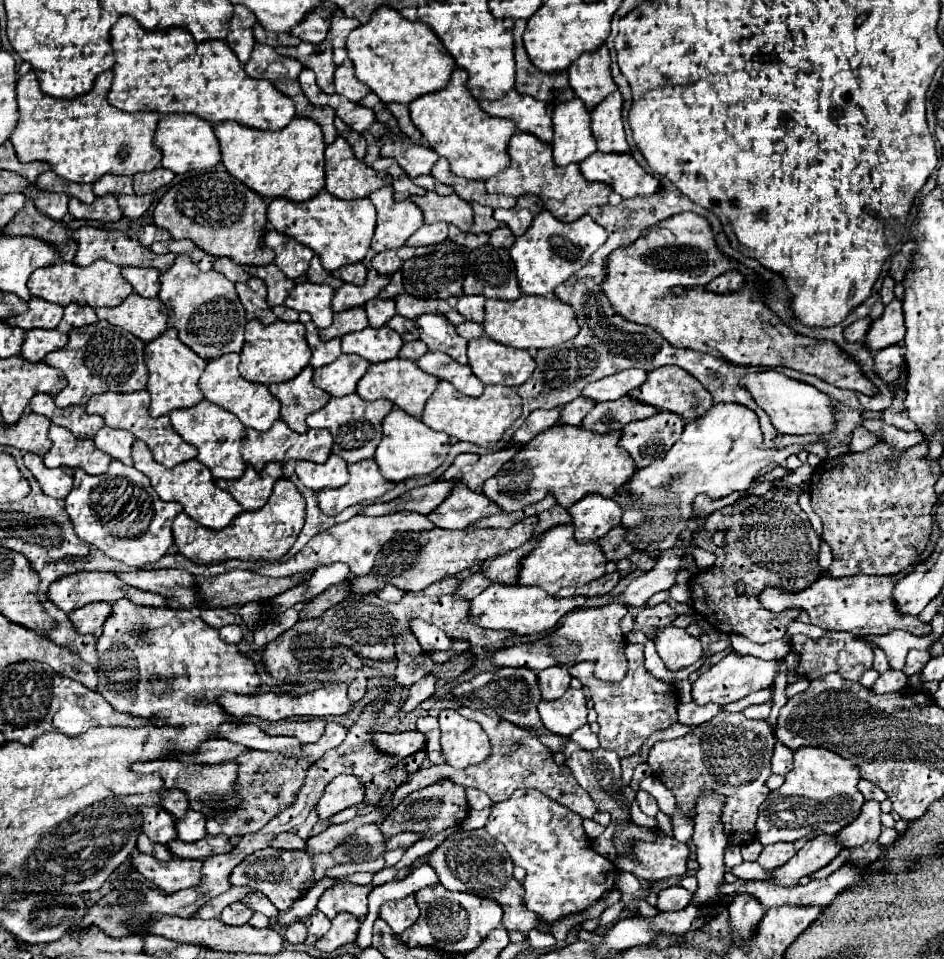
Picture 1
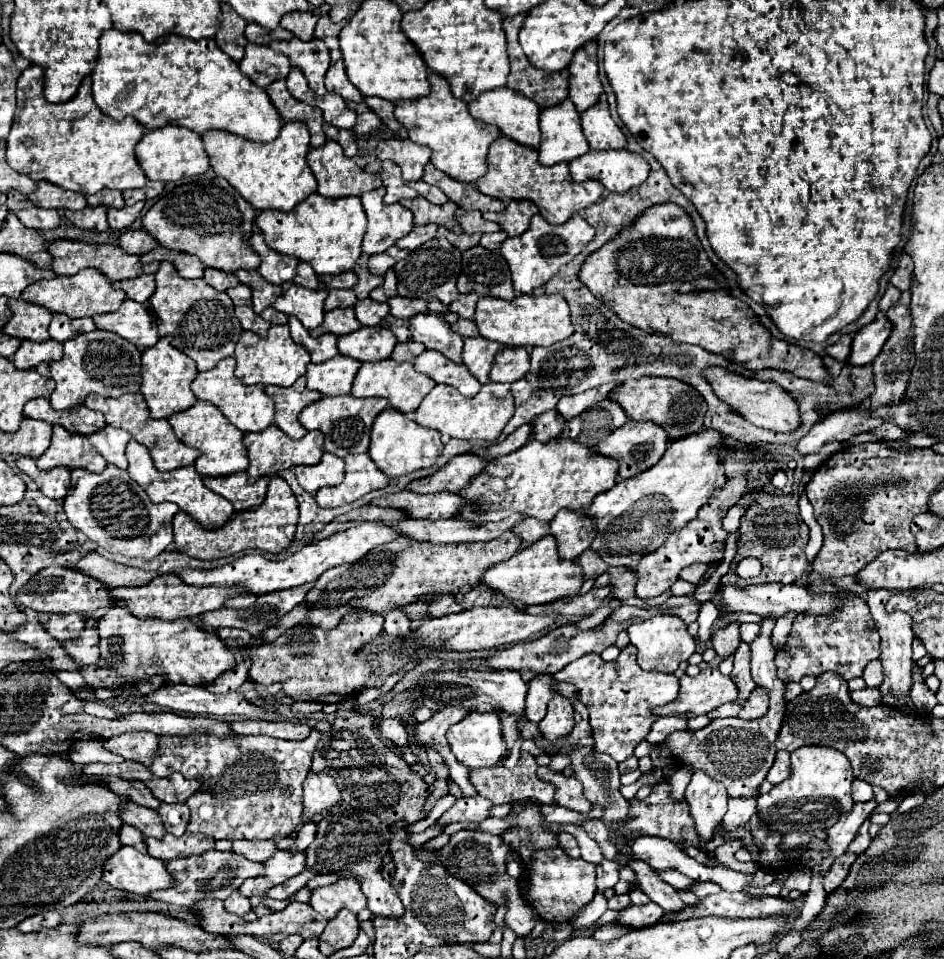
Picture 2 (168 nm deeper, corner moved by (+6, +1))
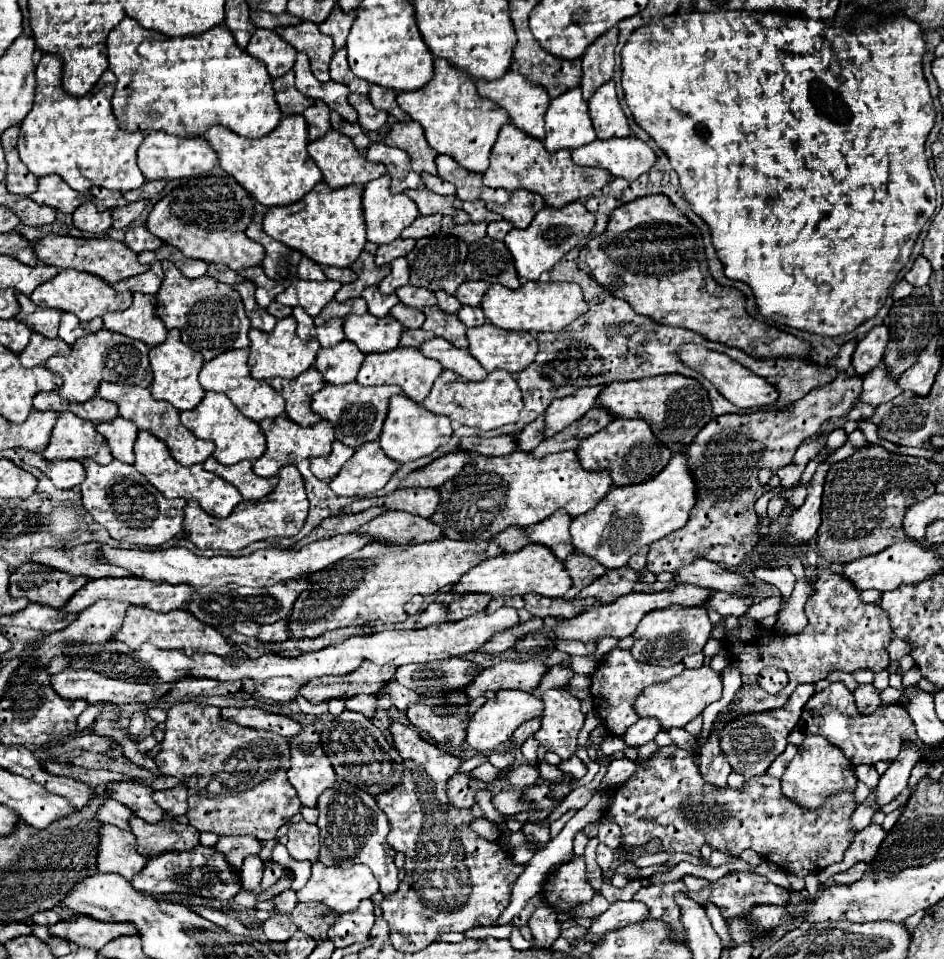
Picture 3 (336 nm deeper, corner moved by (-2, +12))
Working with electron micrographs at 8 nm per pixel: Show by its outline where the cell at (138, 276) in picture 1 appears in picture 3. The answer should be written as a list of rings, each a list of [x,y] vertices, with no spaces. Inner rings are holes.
[[[153,262],[151,268],[145,274],[139,276],[131,276],[127,280],[121,280],[117,284],[113,284],[115,290],[131,290],[131,292],[143,292],[143,294],[157,294],[159,286],[163,282],[163,268],[161,262]]]

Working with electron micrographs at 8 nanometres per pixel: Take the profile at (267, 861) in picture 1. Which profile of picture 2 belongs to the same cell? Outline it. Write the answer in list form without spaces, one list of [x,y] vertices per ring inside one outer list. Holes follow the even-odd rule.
[[[205,851],[199,857],[185,857],[185,859],[175,859],[171,863],[165,863],[167,871],[171,871],[173,879],[175,879],[175,887],[169,887],[167,891],[151,891],[149,897],[157,899],[157,901],[167,901],[173,905],[183,905],[183,907],[191,907],[197,901],[203,899],[221,899],[225,901],[237,887],[241,887],[241,883],[247,877],[255,877],[259,873],[263,873],[263,865],[261,863],[251,863],[247,861],[243,855],[235,855],[235,853],[221,853],[221,851]]]

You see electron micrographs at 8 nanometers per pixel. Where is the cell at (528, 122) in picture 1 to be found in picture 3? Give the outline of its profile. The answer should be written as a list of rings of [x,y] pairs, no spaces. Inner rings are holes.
[[[507,72],[503,78],[499,80],[479,80],[477,82],[477,94],[483,96],[483,98],[489,98],[493,100],[495,104],[499,104],[503,110],[507,110],[511,122],[525,134],[533,136],[533,138],[539,138],[543,140],[545,136],[545,128],[543,128],[543,118],[545,118],[545,112],[549,108],[549,96],[547,96],[547,90],[545,88],[539,88],[539,84],[531,84],[527,78],[515,74],[515,72]]]

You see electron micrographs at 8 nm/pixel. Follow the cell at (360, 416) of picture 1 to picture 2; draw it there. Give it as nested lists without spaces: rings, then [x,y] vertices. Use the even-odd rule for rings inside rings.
[[[339,395],[339,397],[323,397],[311,405],[305,407],[305,411],[299,415],[299,421],[305,429],[321,431],[325,435],[325,451],[347,457],[349,453],[367,453],[369,439],[371,439],[371,425],[373,419],[387,407],[387,399],[369,397],[369,399],[357,399],[353,395]]]

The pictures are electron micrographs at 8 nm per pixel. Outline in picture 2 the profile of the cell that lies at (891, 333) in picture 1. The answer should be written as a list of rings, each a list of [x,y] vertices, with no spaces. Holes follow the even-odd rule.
[[[875,319],[867,327],[863,327],[859,333],[853,337],[851,345],[851,355],[847,359],[849,365],[869,365],[873,359],[879,355],[885,339],[891,333],[889,319]]]

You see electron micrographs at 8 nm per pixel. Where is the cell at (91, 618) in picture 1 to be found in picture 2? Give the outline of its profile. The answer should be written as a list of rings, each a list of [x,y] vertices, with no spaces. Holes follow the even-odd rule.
[[[39,615],[39,623],[61,643],[77,639],[85,629],[85,619],[81,615]]]

